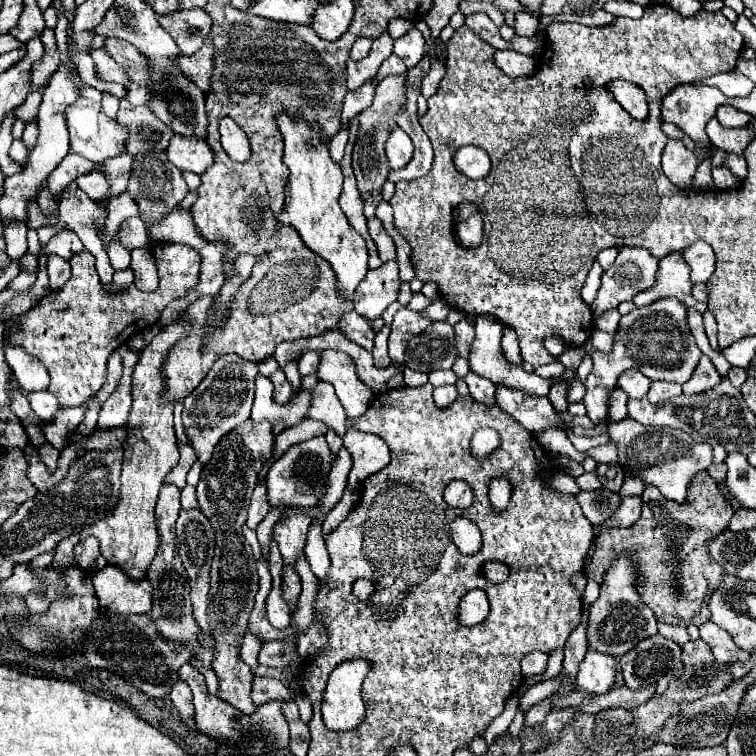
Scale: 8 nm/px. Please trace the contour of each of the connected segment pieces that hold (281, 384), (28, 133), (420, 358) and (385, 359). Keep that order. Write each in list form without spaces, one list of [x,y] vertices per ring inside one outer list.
[[[278,369],[276,373],[272,373],[270,379],[272,379],[272,383],[274,383],[274,399],[280,401],[280,403],[290,401],[290,399],[296,395],[296,391],[300,391],[300,389],[292,389],[292,385],[286,381],[282,369]]]
[[[28,121],[28,123],[26,123],[22,141],[24,141],[24,145],[26,145],[29,150],[36,145],[36,141],[38,141],[38,125],[36,125],[36,121]]]
[[[448,321],[432,323],[424,333],[408,341],[404,363],[410,369],[430,373],[432,369],[452,369],[458,357],[454,327]]]
[[[384,325],[384,327],[376,333],[376,339],[374,339],[374,351],[372,351],[372,355],[374,355],[376,365],[380,365],[380,367],[388,367],[388,365],[390,365],[388,345],[386,345],[388,335],[390,335],[390,325]]]

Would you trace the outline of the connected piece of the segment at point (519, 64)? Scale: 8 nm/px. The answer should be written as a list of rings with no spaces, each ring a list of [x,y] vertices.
[[[514,49],[496,51],[494,61],[504,73],[508,73],[508,77],[528,77],[528,75],[536,73],[536,65],[538,65],[534,57],[516,53]]]

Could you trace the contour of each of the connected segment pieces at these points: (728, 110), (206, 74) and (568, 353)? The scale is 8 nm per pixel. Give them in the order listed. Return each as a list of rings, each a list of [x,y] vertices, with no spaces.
[[[720,105],[716,111],[716,119],[722,127],[744,127],[752,117],[748,117],[748,113],[740,113],[732,105]]]
[[[208,37],[208,47],[202,47],[198,51],[198,57],[182,57],[178,55],[176,67],[180,67],[180,71],[192,81],[196,83],[200,89],[204,89],[204,93],[210,93],[212,89],[212,73],[214,73],[214,43]]]
[[[576,348],[567,349],[557,358],[566,369],[570,369],[570,370],[577,369],[580,361],[580,356],[579,353],[577,353]]]

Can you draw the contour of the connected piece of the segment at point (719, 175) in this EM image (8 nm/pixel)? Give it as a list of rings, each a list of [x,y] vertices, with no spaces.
[[[722,167],[712,169],[712,179],[718,189],[734,189],[738,185],[738,179],[734,175],[730,175],[728,169],[722,169]]]

